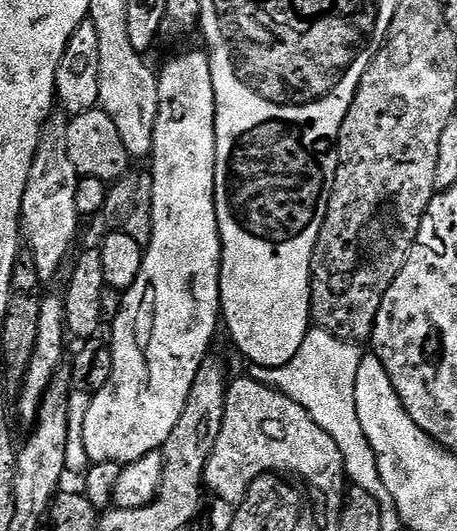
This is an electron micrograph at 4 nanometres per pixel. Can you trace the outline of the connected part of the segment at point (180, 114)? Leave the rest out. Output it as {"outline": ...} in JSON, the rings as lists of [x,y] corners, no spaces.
{"outline":[[[197,47],[197,49],[190,50],[189,53],[182,54],[181,57],[174,58],[173,61],[166,62],[164,70],[159,70],[158,78],[158,99],[154,104],[156,122],[154,123],[150,154],[150,162],[152,161],[150,230],[152,229],[152,234],[149,235],[148,245],[146,241],[146,248],[143,250],[144,258],[140,264],[138,279],[134,279],[132,286],[123,294],[124,302],[121,303],[120,310],[117,311],[116,318],[112,321],[112,358],[110,357],[108,381],[101,389],[95,390],[91,394],[92,402],[89,403],[88,410],[84,413],[84,422],[80,425],[80,441],[84,444],[84,453],[89,457],[89,462],[98,464],[129,465],[161,448],[174,430],[174,425],[178,423],[180,412],[186,405],[187,395],[190,393],[191,383],[208,355],[206,354],[208,344],[211,343],[212,336],[216,333],[216,325],[218,329],[218,322],[222,317],[220,312],[220,232],[216,222],[216,196],[212,193],[216,174],[216,100],[214,99],[212,76],[209,73],[207,52],[203,48]]]}

